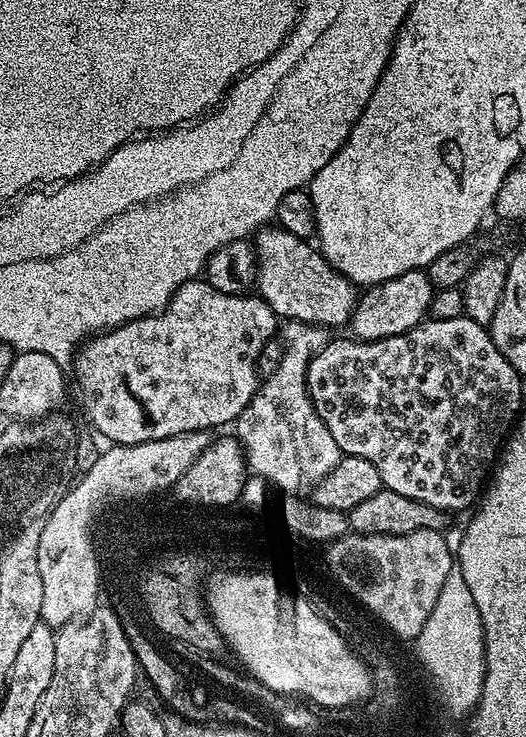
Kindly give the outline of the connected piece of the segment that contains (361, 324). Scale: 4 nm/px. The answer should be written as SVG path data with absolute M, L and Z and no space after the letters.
M417 270L398 274L398 278L390 278L381 284L373 284L367 289L368 292L359 297L356 302L356 309L352 311L350 321L351 335L357 340L381 340L391 336L406 336L410 329L417 328L424 323L432 307L432 297L434 295L434 285L432 279L428 277L427 271Z

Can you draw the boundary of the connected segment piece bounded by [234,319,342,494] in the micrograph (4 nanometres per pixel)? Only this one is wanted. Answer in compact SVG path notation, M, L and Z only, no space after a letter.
M285 319L278 328L278 340L284 343L284 353L281 354L276 369L256 389L246 410L242 410L240 417L234 421L234 434L244 448L249 473L253 477L260 477L273 489L281 488L284 494L300 494L305 491L303 488L311 489L326 474L330 474L330 470L334 470L334 466L338 466L342 458L338 442L334 442L334 434L326 430L326 422L322 422L322 418L316 413L312 395L308 393L308 367L312 359L328 345L329 339L329 329L319 324Z

